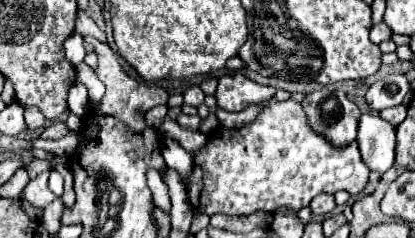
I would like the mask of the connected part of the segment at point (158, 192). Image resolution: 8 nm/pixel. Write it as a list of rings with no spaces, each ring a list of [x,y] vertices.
[[[149,171],[147,173],[147,187],[151,187],[151,195],[153,195],[153,201],[155,205],[159,205],[163,211],[171,211],[171,201],[169,201],[169,193],[167,193],[167,187],[165,183],[161,181],[161,175],[157,171]]]

